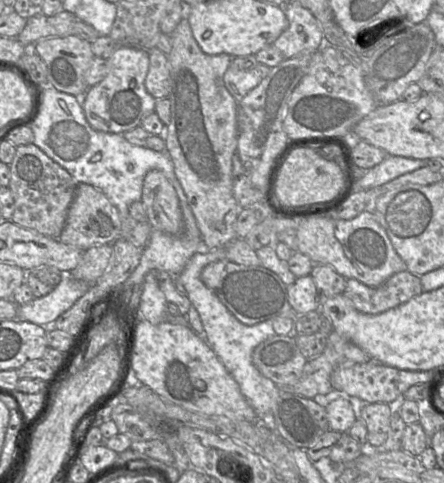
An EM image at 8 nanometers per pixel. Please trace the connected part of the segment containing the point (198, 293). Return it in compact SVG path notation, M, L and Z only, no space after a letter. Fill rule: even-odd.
M202 248L188 261L177 280L185 287L191 305L198 311L205 330L205 340L216 356L225 366L229 374L239 385L242 395L254 409L261 422L270 430L275 430L272 410L274 403L281 393L281 388L273 381L263 376L252 361L252 352L260 343L275 334L273 320L267 320L253 326L241 323L229 312L220 299L203 283L201 272L210 263L226 259L226 248Z

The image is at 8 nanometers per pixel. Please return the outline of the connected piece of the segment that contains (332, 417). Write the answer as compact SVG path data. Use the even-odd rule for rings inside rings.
M333 391L329 395L315 396L313 400L325 407L330 430L346 433L356 420L355 404L344 395Z

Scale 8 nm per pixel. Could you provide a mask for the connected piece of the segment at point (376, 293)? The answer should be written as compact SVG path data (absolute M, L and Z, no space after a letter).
M408 271L398 272L378 287L368 287L355 279L346 279L342 295L360 312L377 315L403 304L423 292L420 277Z

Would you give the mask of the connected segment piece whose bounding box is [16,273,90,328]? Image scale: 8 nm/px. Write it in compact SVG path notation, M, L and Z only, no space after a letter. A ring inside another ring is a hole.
M64 273L59 284L43 297L19 305L18 320L28 321L44 328L53 326L56 319L70 309L90 288L90 284Z

